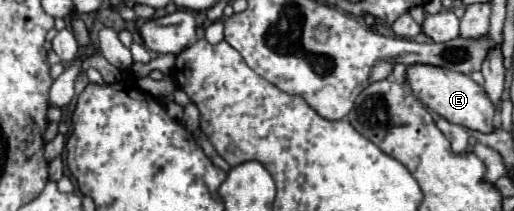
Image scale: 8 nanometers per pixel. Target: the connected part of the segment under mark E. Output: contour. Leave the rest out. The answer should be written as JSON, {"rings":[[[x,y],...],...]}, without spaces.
{"rings":[[[412,64],[406,68],[406,84],[412,90],[412,94],[432,112],[440,114],[452,124],[466,126],[470,130],[478,132],[492,132],[494,124],[494,104],[488,100],[484,94],[484,88],[478,86],[470,76],[454,72],[454,70],[444,70],[440,66],[432,64]]]}

